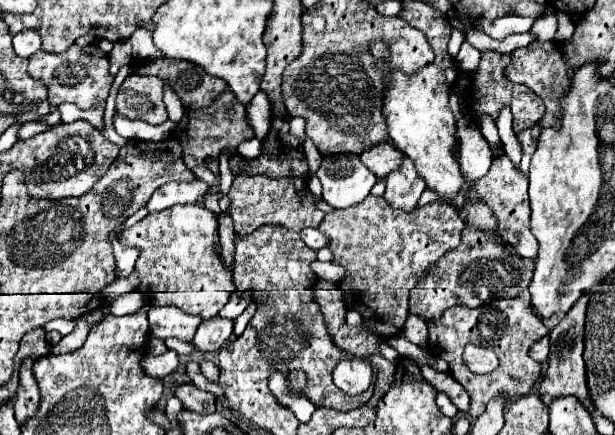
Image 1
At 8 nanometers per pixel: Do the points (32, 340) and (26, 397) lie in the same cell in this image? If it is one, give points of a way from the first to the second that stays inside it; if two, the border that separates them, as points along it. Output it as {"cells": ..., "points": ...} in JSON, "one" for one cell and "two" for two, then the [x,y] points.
{"cells":"two","points":[[19,367],[21,361],[25,357],[35,356],[36,358]]}

